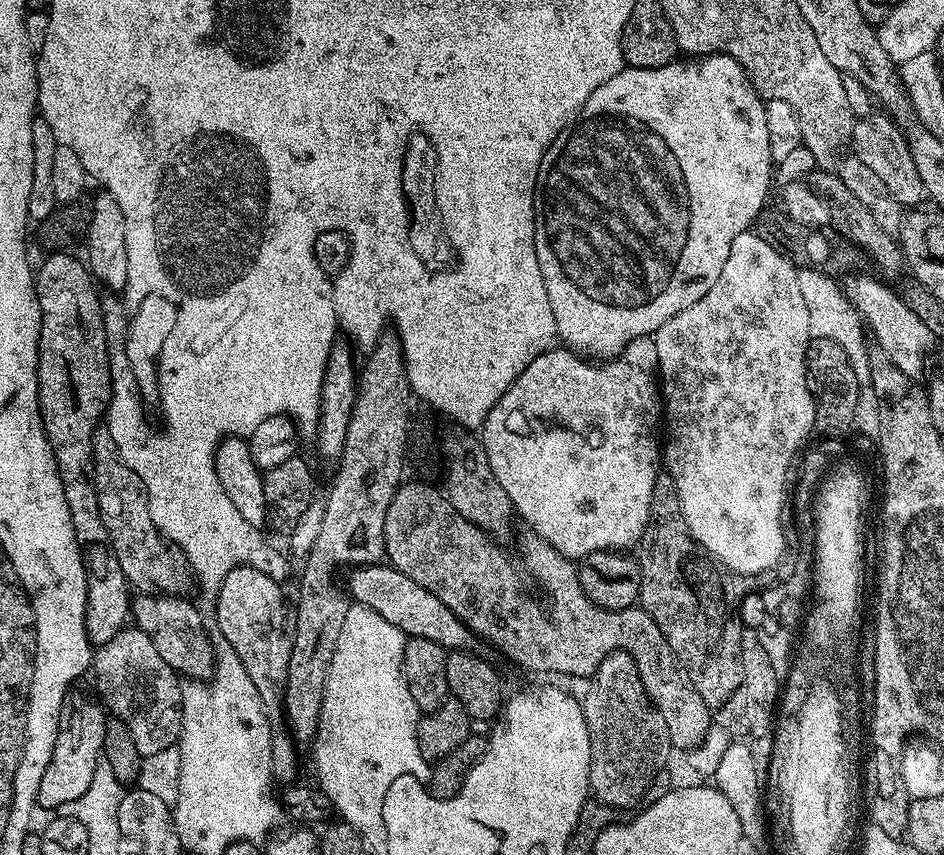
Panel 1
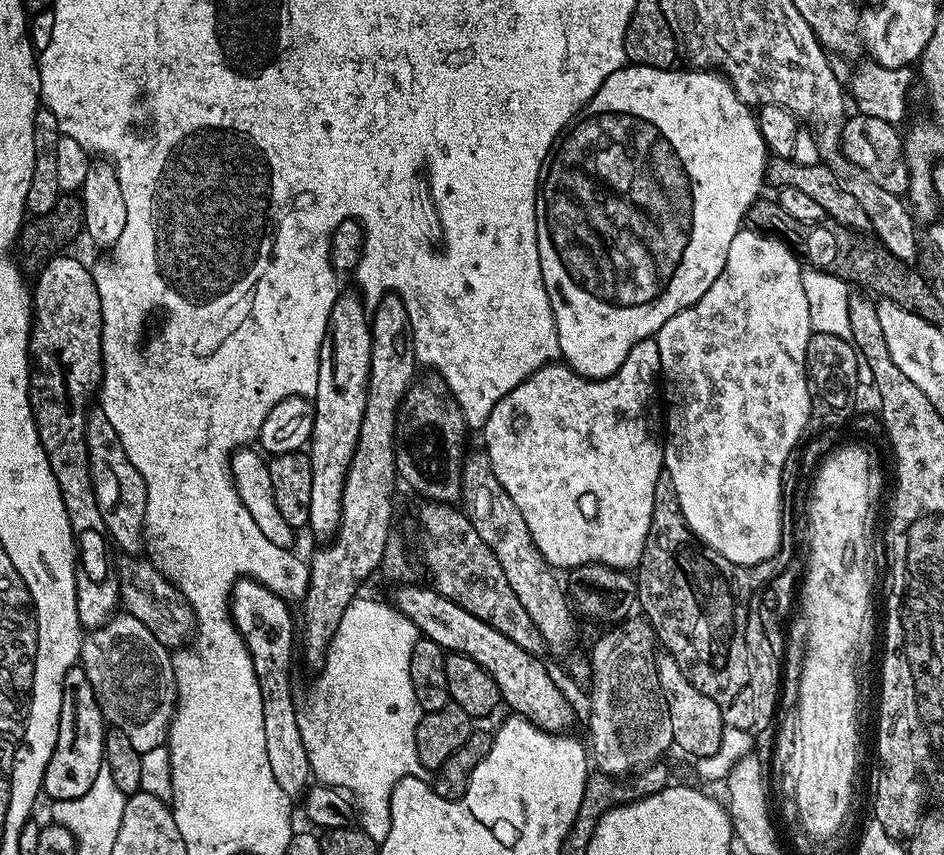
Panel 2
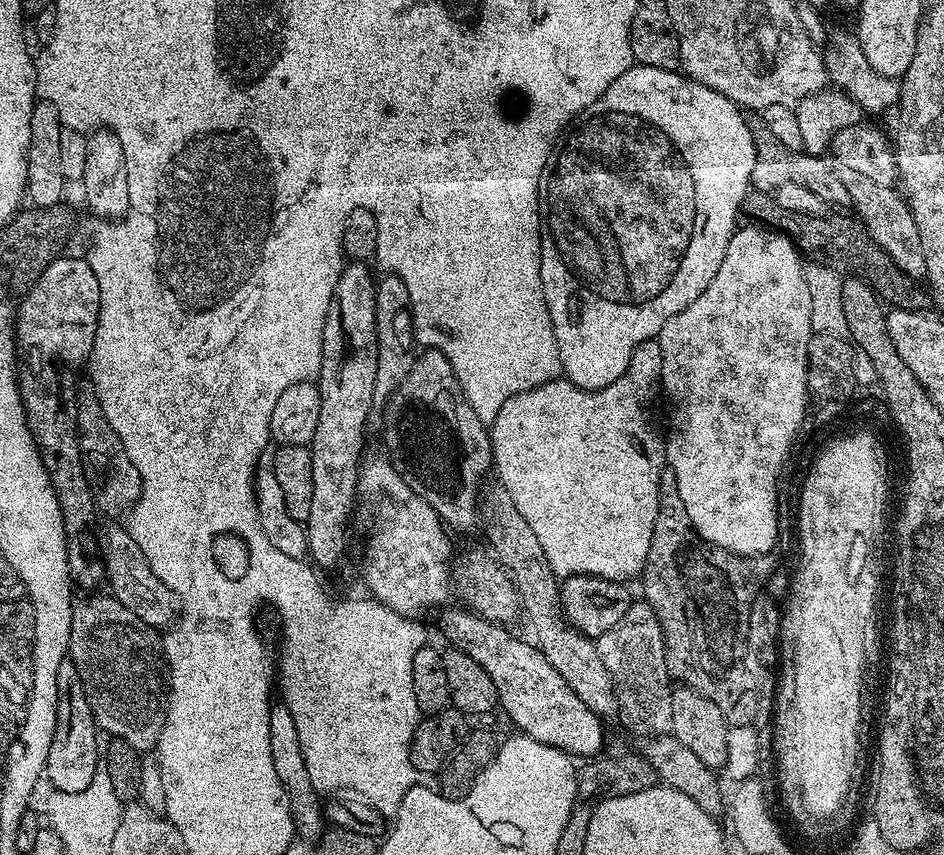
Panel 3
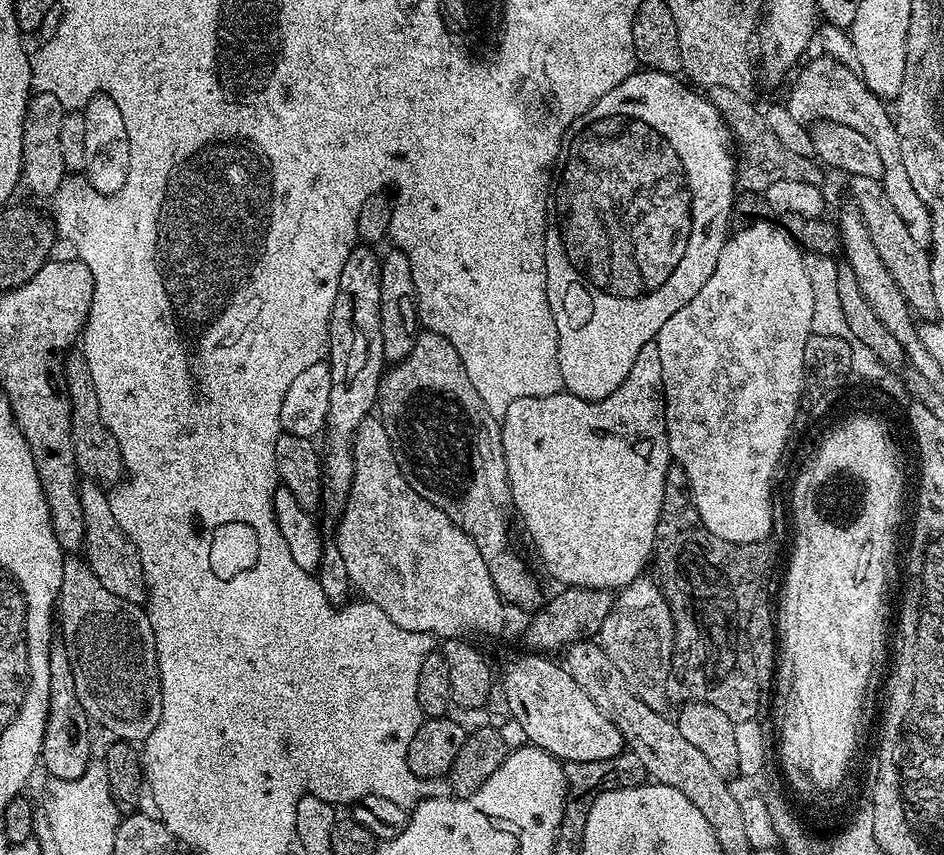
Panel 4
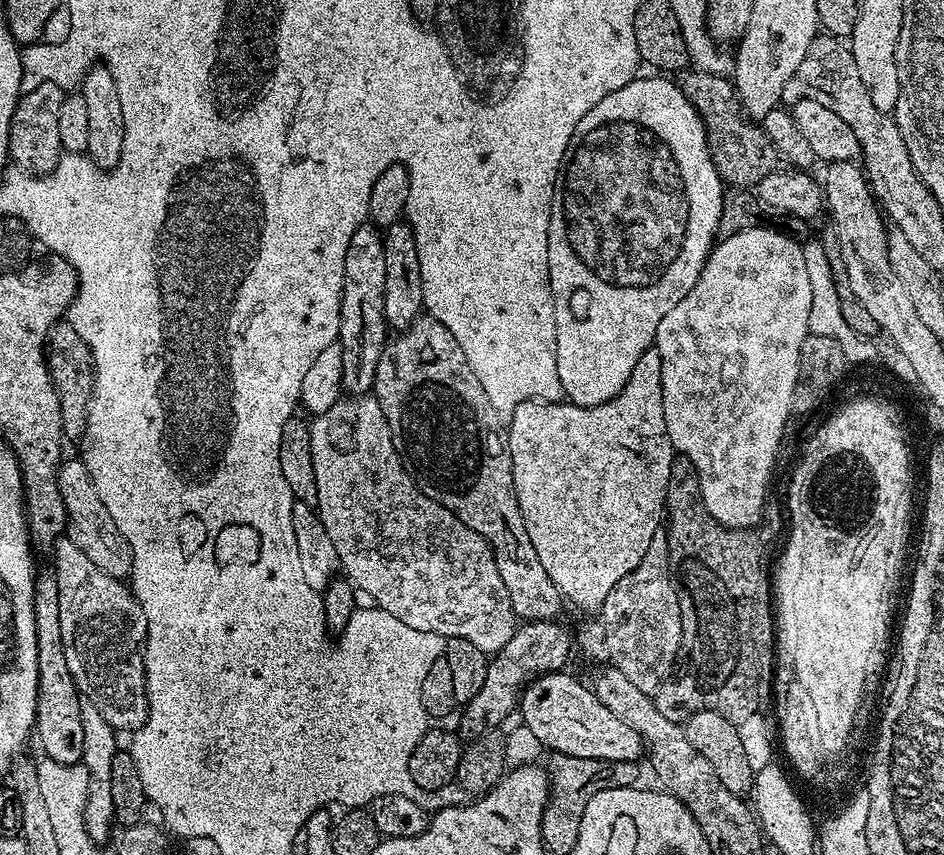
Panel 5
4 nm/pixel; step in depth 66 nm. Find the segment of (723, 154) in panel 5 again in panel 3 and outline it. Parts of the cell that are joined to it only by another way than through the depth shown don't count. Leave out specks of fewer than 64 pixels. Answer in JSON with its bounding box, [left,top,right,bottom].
[748,118,849,206]

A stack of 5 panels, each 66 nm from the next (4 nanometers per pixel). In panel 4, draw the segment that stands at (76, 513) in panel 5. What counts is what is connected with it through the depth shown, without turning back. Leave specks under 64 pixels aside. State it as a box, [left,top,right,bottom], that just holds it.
[80,478,148,605]

